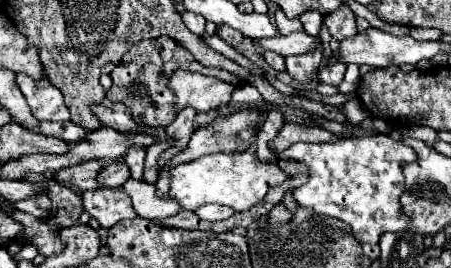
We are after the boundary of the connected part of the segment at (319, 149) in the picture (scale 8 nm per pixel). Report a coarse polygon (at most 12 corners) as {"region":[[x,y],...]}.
{"region":[[389,135],[273,151],[307,167],[301,207],[359,243],[411,225],[399,197],[415,151]]}

